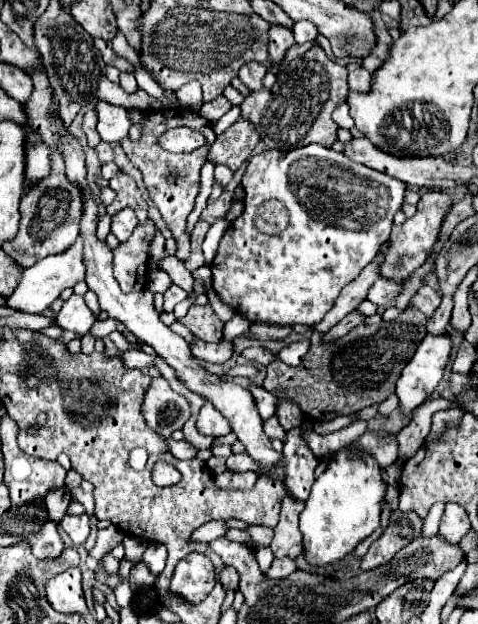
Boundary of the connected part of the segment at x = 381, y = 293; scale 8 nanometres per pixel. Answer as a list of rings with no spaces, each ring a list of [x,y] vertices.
[[[381,277],[379,281],[375,281],[375,285],[369,289],[369,301],[373,301],[373,303],[377,303],[379,307],[385,307],[387,303],[393,303],[399,295],[401,295],[401,291],[403,291],[405,287],[403,285],[397,285],[395,281],[385,281],[385,277]]]

